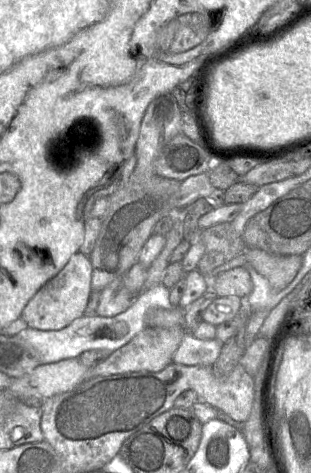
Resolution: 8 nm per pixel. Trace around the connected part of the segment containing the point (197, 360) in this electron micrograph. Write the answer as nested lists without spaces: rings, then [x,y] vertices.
[[[185,331],[173,356],[173,362],[187,366],[212,367],[218,359],[223,343],[217,339],[201,340]]]

